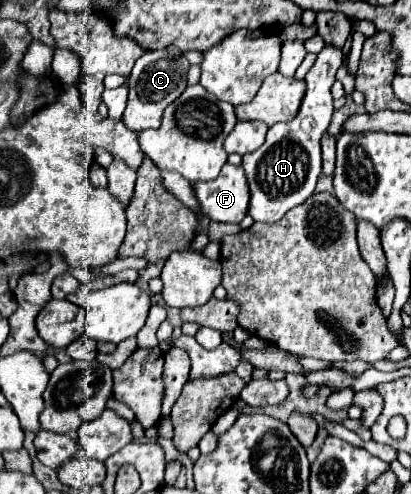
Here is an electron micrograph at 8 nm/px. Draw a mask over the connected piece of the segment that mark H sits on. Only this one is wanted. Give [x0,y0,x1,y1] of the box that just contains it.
[243,45,343,223]

